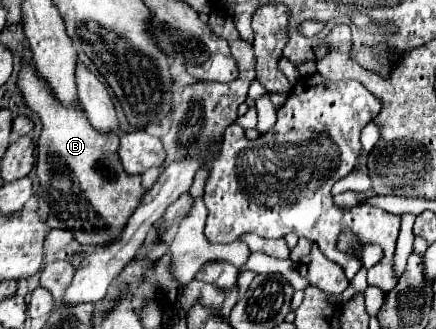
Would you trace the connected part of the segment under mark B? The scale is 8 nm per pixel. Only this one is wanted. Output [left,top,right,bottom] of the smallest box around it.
[19,67,147,247]

